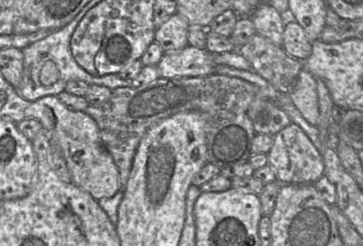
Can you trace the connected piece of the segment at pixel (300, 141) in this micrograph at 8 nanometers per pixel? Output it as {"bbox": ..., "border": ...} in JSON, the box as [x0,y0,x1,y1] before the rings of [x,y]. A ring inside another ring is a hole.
{"bbox":[267,123,324,184],"border":[[[291,123],[275,134],[273,141],[267,156],[276,180],[286,184],[314,184],[324,176],[322,154],[298,125]]]}

